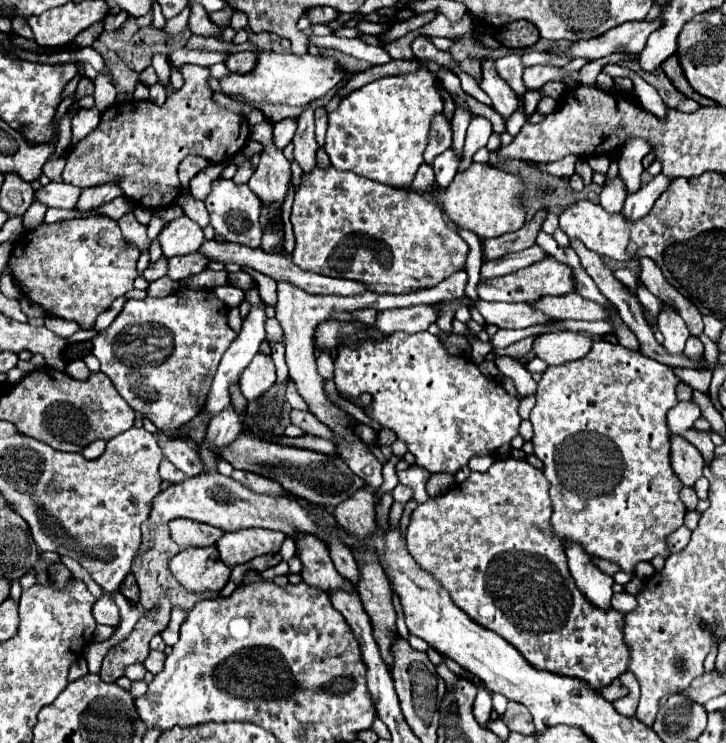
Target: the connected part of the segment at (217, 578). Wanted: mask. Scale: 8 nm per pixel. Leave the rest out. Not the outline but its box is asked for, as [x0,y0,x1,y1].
[169,547,231,593]

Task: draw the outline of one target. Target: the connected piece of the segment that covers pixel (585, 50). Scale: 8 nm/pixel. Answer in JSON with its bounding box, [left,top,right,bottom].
[547,19,661,59]

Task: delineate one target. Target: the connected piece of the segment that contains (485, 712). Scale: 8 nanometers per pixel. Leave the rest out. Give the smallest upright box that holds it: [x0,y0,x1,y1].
[475,685,491,727]

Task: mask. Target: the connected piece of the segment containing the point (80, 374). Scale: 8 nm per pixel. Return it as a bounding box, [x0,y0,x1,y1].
[65,359,89,379]

